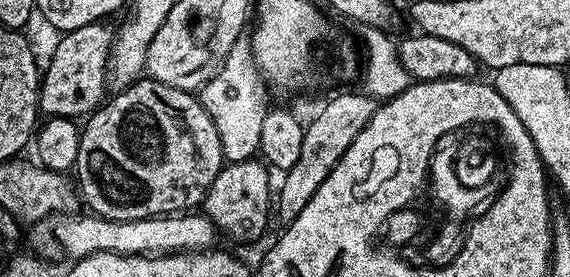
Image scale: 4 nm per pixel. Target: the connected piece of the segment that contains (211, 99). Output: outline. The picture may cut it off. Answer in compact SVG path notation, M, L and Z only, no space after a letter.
M238 41L233 46L224 65L200 88L201 104L203 109L207 109L211 121L215 121L221 148L229 163L242 163L260 152L259 133L263 129L263 117L267 110L265 91L267 84L257 70L250 44L245 41Z

